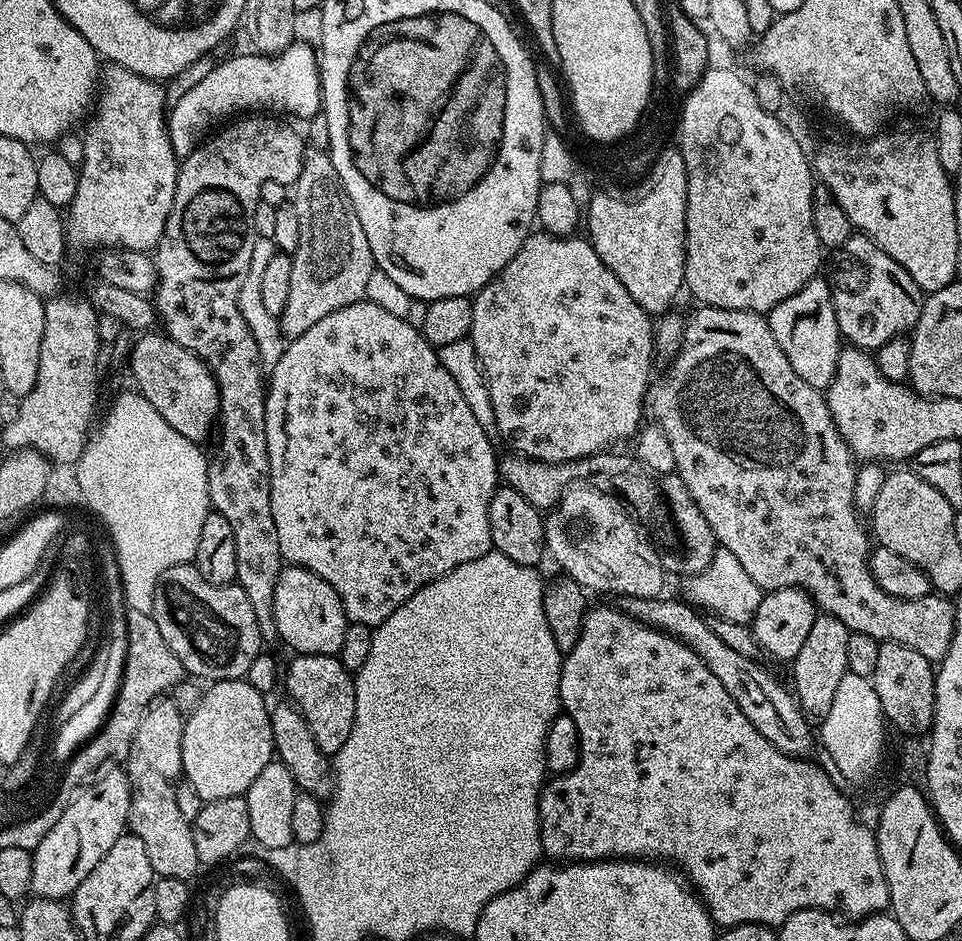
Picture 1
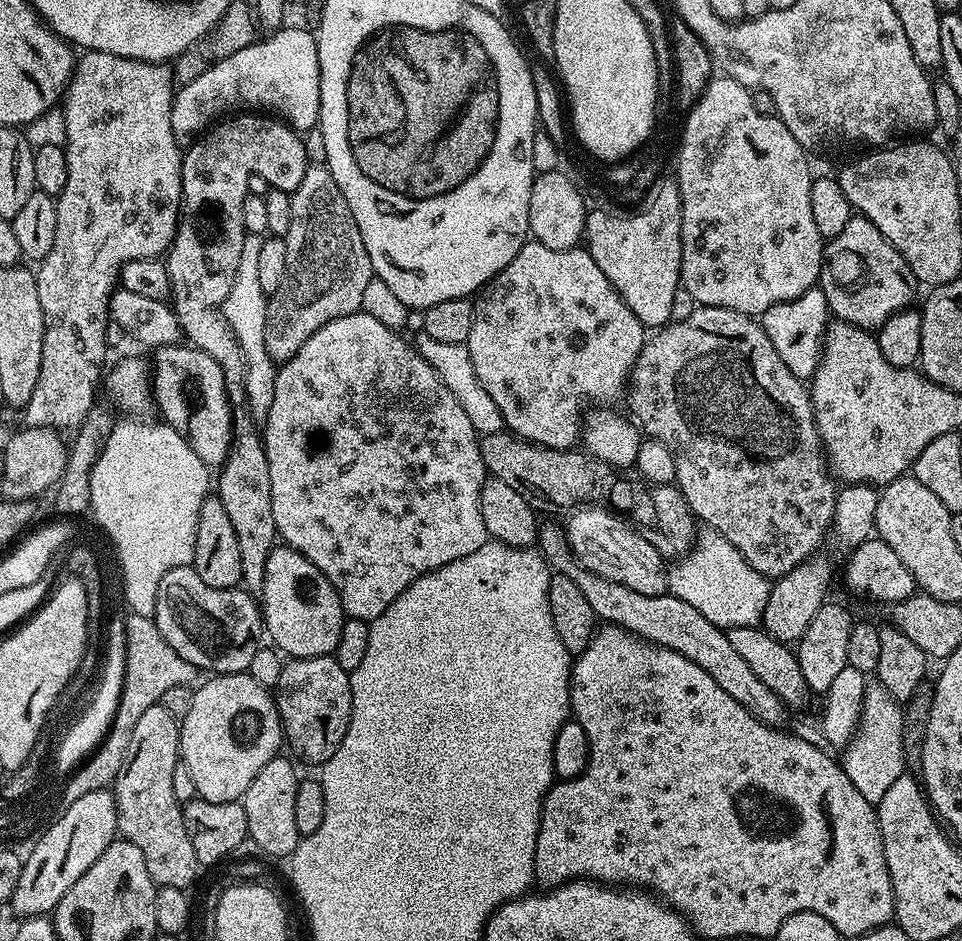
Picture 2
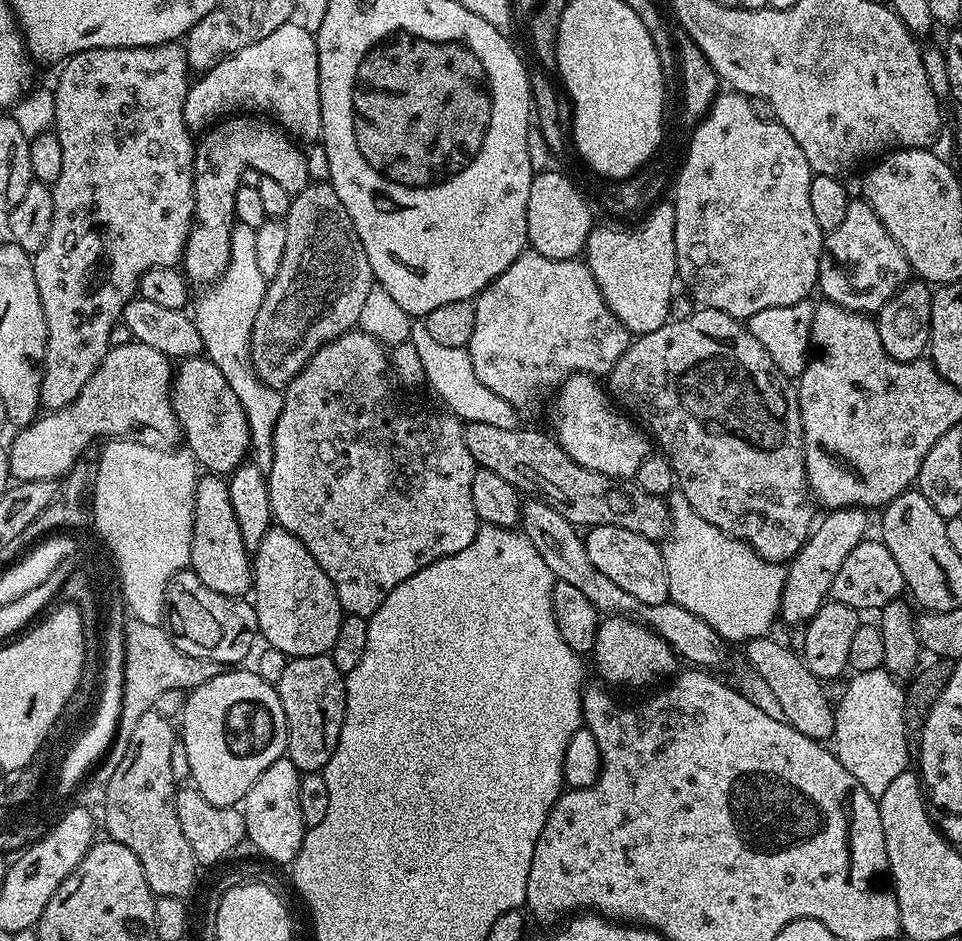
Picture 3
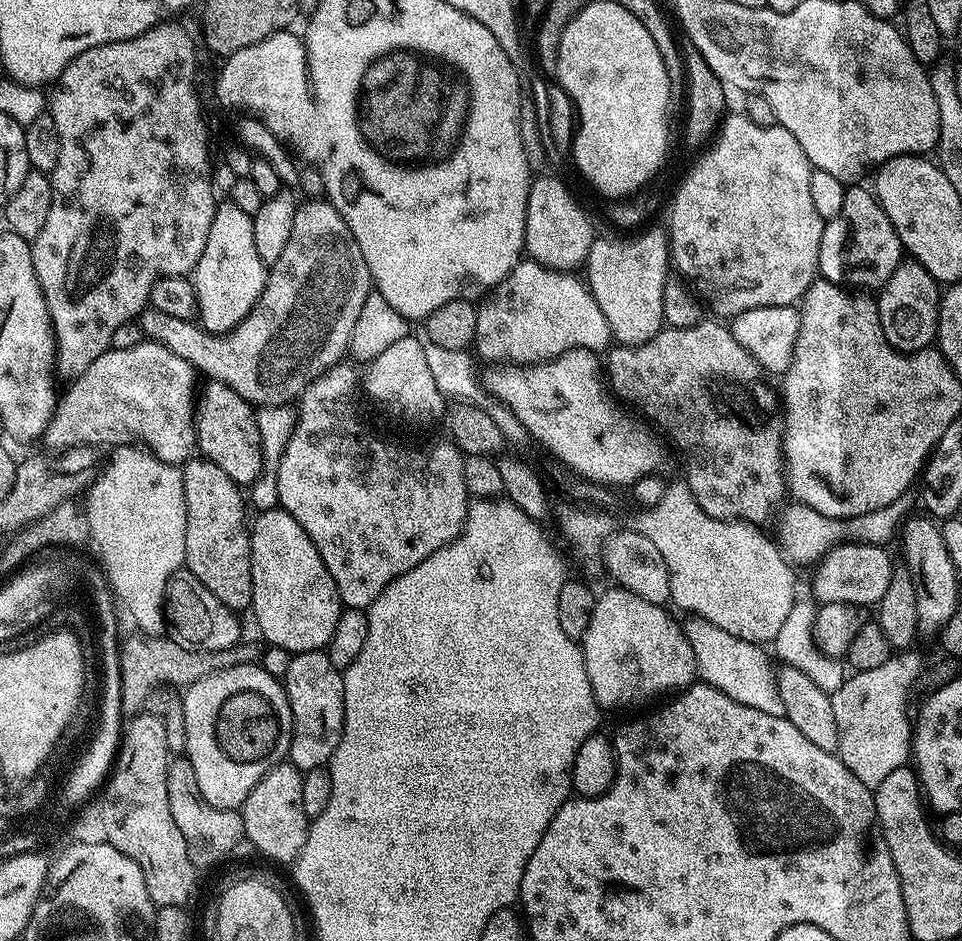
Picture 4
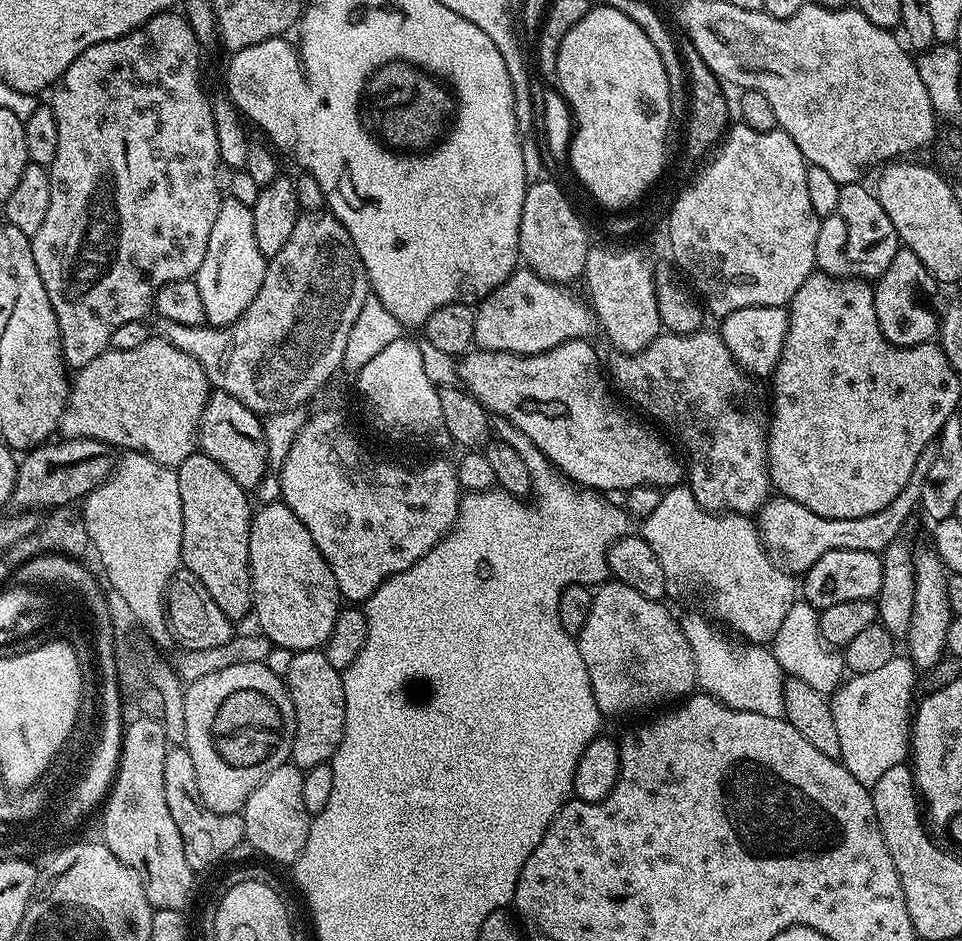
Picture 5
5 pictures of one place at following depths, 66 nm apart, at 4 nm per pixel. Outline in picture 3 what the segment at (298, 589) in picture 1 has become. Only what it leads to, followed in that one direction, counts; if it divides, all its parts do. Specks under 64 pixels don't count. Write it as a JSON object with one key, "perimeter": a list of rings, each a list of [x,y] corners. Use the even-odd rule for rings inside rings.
{"perimeter":[[[273,526],[269,528],[266,538],[262,538],[262,542],[256,547],[254,559],[252,560],[252,587],[251,591],[256,592],[256,600],[254,599],[254,607],[256,617],[258,618],[258,626],[260,627],[259,635],[262,637],[263,643],[269,648],[277,648],[282,650],[282,654],[286,654],[290,658],[293,656],[323,656],[331,653],[334,646],[334,638],[338,638],[338,626],[342,619],[342,611],[338,602],[338,594],[334,590],[334,586],[330,582],[330,578],[326,574],[326,570],[322,570],[322,566],[318,566],[318,562],[314,558],[314,554],[310,554],[310,550],[306,550],[306,546],[294,534],[290,534],[285,528]]]}

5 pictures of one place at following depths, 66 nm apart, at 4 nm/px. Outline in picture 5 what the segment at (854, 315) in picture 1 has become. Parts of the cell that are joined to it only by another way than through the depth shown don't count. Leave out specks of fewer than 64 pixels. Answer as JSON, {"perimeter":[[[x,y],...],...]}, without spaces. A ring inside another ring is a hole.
{"perimeter":[[[860,182],[843,185],[834,214],[821,219],[816,243],[816,268],[825,276],[875,282],[892,265],[894,254],[902,247],[894,222],[890,222],[886,210],[882,210],[882,202],[878,202],[871,187],[864,186]]]}

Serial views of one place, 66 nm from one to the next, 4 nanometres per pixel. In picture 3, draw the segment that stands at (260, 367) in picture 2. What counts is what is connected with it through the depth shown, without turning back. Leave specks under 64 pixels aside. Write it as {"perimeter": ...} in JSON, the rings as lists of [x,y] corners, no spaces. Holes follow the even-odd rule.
{"perimeter":[[[233,223],[230,234],[230,262],[219,280],[205,287],[196,304],[194,319],[196,329],[204,343],[204,352],[214,366],[229,380],[234,393],[245,410],[249,423],[250,456],[266,474],[272,465],[272,439],[276,423],[284,409],[284,393],[281,389],[266,386],[256,377],[251,363],[246,362],[252,347],[254,318],[258,318],[258,306],[268,289],[268,281],[262,278],[256,261],[254,238],[256,229],[245,224]]]}

